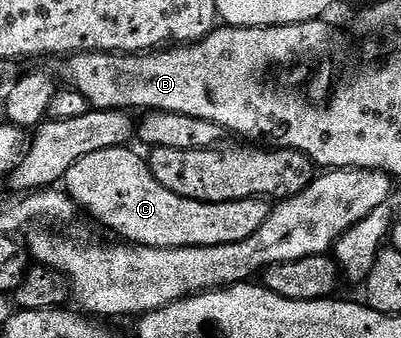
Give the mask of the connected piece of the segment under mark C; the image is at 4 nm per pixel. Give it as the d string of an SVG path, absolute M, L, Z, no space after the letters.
M126 146L95 150L95 154L79 158L79 162L67 170L63 181L64 191L78 209L110 228L117 235L114 237L142 248L202 248L243 242L243 238L251 238L251 234L267 222L271 208L261 198L208 204L171 194L167 186L155 182L148 159L131 149Z

